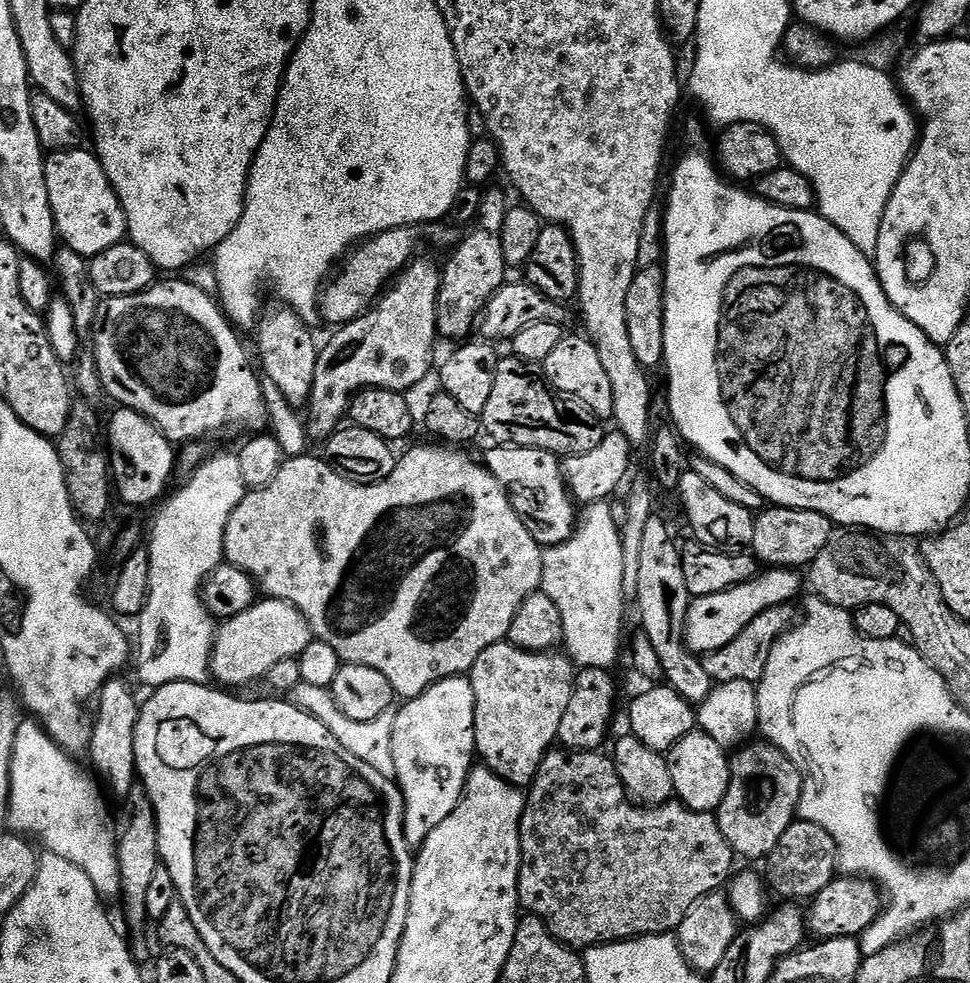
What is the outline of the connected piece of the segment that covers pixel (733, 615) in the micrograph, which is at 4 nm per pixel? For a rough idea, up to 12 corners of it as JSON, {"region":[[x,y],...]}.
{"region":[[765,567],[688,605],[684,645],[722,650],[800,592],[794,568]]}

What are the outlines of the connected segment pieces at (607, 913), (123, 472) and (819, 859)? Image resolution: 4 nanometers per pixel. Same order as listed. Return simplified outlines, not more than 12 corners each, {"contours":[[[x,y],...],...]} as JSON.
{"contours":[[[549,750],[521,909],[577,950],[675,933],[729,883],[713,813]],[[123,406],[106,420],[115,491],[155,505],[177,471],[177,449]],[[797,818],[766,857],[767,887],[808,902],[837,879],[836,843]]]}

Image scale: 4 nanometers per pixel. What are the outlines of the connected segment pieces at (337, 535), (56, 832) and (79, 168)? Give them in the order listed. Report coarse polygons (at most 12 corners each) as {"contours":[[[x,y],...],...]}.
{"contours":[[[285,459],[224,560],[413,700],[545,549],[479,459]],[[21,719],[8,824],[120,896],[105,797]],[[95,151],[51,153],[44,177],[57,237],[91,258],[128,223]]]}

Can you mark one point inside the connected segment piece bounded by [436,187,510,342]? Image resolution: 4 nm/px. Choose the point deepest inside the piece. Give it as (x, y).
(475, 272)

